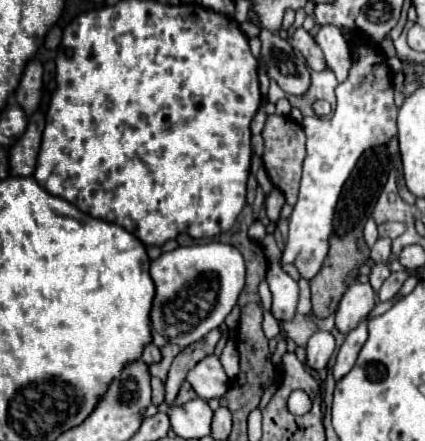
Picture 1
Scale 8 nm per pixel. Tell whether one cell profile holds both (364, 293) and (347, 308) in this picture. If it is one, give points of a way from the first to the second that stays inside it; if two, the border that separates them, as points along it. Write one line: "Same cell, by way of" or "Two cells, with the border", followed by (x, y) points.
Same cell, by way of (355, 300)

